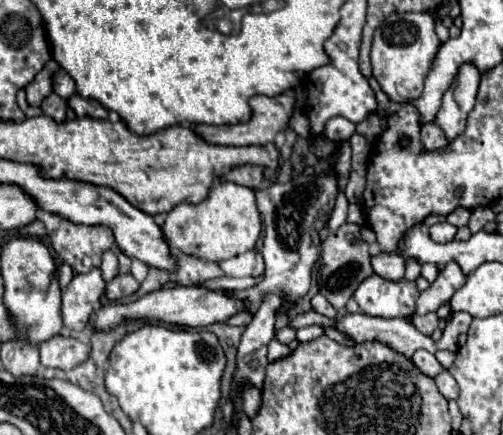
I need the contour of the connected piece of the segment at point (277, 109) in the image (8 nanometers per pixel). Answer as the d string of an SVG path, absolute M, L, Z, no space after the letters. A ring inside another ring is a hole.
M283 93L277 97L265 97L265 95L255 95L249 99L249 105L253 109L253 117L247 123L237 123L237 125L195 125L195 133L201 135L207 143L213 145L265 145L275 139L279 131L285 131L289 125L289 119L293 115L295 107L295 93Z

